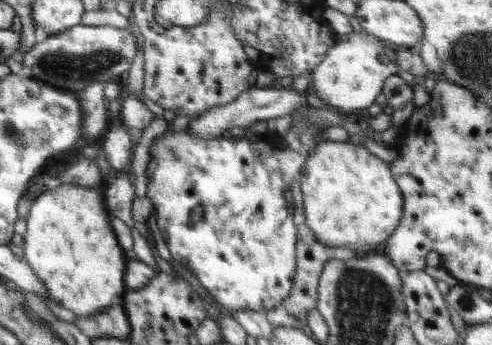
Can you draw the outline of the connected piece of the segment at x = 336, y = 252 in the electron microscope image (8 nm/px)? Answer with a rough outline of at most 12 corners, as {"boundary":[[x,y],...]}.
{"boundary":[[293,182],[295,277],[290,294],[265,315],[273,328],[304,328],[317,303],[323,264],[357,255],[321,243],[306,225]]}

